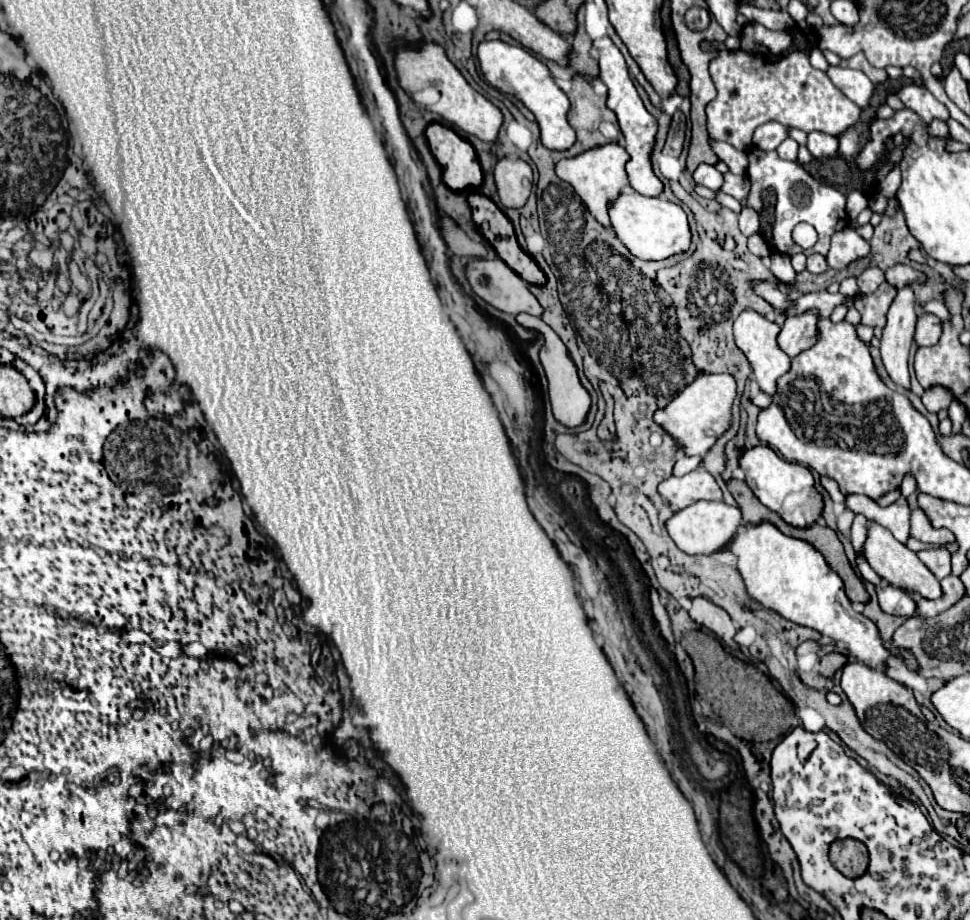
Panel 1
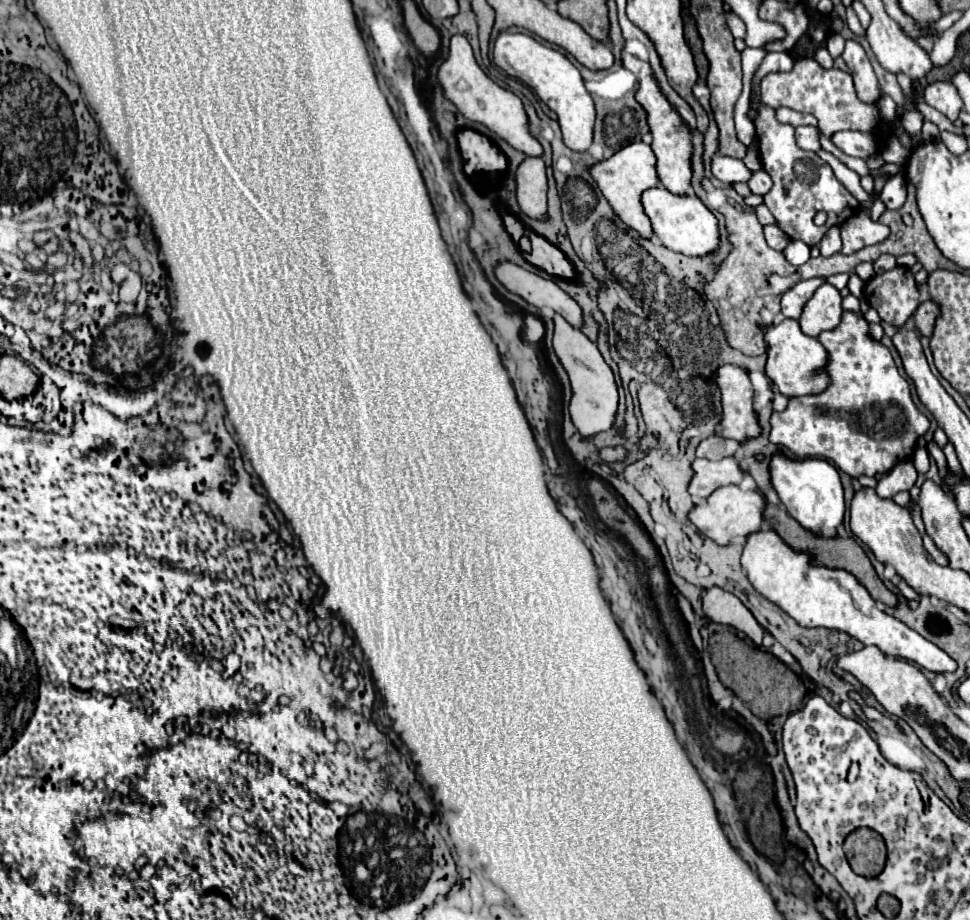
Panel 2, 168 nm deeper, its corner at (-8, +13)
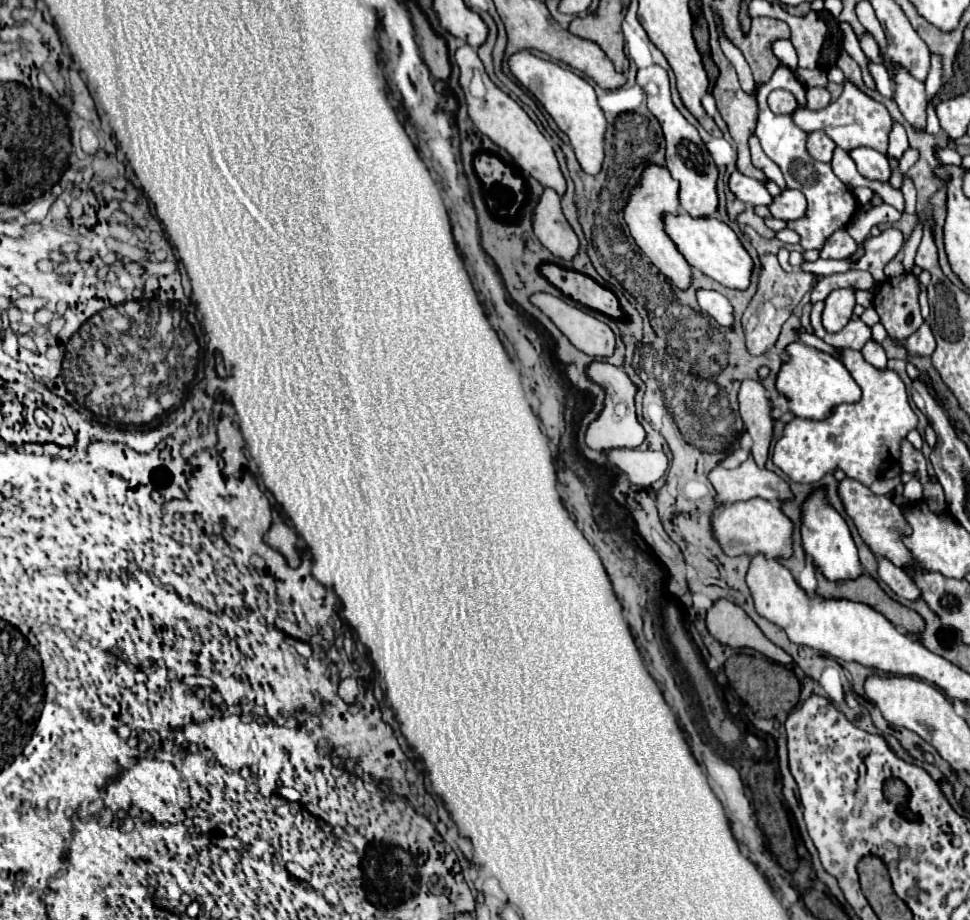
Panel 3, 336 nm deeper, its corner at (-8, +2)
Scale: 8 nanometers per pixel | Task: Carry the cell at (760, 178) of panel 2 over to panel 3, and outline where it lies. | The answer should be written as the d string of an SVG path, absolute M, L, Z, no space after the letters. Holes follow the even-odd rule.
M786 189L786 191L782 191L780 197L774 199L770 211L772 211L772 215L776 219L794 221L794 219L800 219L804 215L804 211L806 211L806 199L804 199L802 191Z

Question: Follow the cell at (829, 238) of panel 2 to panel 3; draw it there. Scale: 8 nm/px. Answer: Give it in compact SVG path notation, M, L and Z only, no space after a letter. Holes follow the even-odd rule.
M840 229L840 231L834 231L830 239L824 243L820 257L822 259L848 259L856 249L858 249L856 241L848 235L846 229Z

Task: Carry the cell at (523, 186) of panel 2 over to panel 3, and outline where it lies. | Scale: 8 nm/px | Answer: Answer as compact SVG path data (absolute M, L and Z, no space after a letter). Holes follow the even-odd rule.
M544 189L540 203L536 205L534 231L552 255L564 261L572 261L578 255L580 241L562 213L560 197L552 189Z

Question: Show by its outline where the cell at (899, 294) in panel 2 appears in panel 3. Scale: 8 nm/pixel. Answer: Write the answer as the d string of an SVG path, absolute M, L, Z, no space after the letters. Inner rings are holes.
M912 273L886 279L878 285L874 295L874 309L890 337L908 339L924 323L918 295L920 283Z

